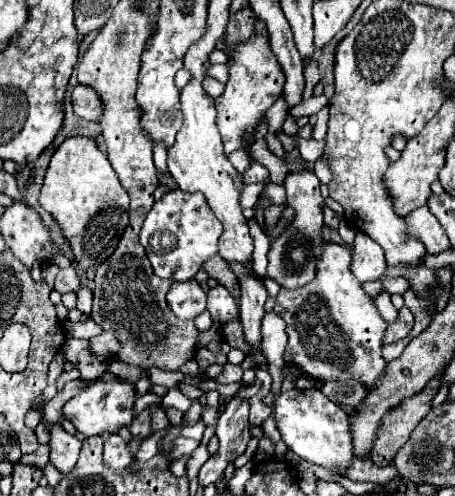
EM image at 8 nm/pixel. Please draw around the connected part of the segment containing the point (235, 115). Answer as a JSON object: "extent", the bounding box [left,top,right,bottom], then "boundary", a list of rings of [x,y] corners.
{"extent":[214,21,284,155],"boundary":[[[256,21],[256,33],[250,37],[250,41],[234,49],[234,55],[228,59],[228,71],[230,71],[230,79],[226,83],[226,89],[220,97],[214,99],[218,109],[218,129],[224,143],[224,155],[230,155],[236,149],[248,149],[252,145],[248,133],[258,127],[268,107],[274,105],[274,101],[280,97],[284,87],[282,67],[278,65],[268,45],[266,25],[262,21]]]}

